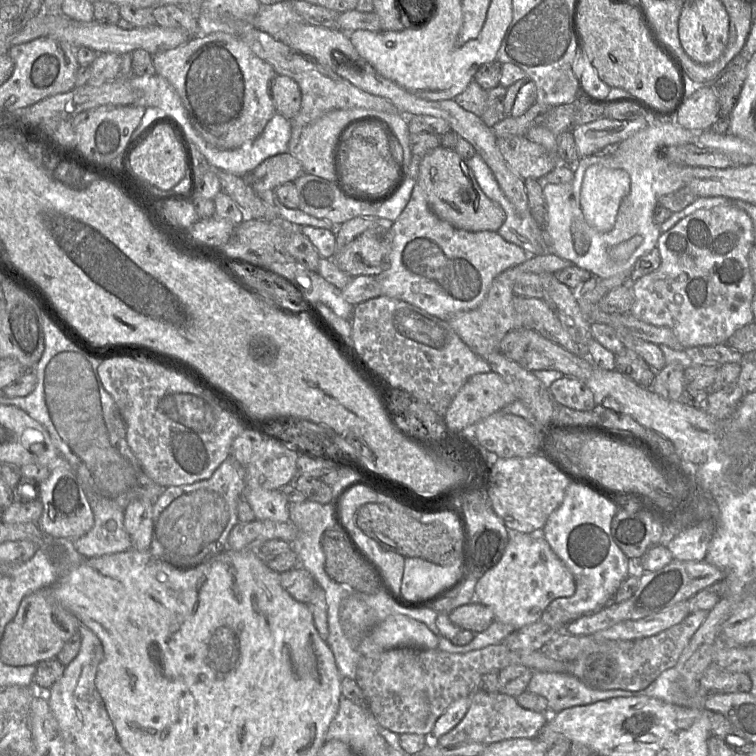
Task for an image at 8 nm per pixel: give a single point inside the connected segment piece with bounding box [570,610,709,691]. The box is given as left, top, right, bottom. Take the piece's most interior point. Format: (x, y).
(632, 665)

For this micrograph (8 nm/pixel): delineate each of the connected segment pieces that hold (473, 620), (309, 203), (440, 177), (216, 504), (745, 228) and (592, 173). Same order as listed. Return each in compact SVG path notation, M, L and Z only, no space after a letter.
M471 602L454 609L449 618L463 630L480 633L495 621L495 614L489 606L480 602Z
M304 173L295 181L300 203L299 209L335 226L356 217L376 217L377 207L346 198L332 181Z
M439 146L423 156L417 181L424 189L432 211L455 228L469 232L497 232L505 221L503 209L482 191L468 160L463 159L456 150Z
M231 455L209 479L164 489L154 504L150 552L181 569L192 568L219 555L227 548L231 530L239 523L239 496L244 494L245 467Z
M715 206L708 209L698 209L678 221L672 228L662 232L658 238L656 248L660 252L660 265L653 272L642 276L629 283L634 296L634 302L630 313L637 319L657 327L667 327L673 331L681 345L685 348L701 347L704 345L716 345L726 343L729 337L739 328L754 321L752 300L754 297L754 282L749 265L749 252L754 245L753 223L750 216L734 206Z
M599 164L589 166L580 192L580 206L588 225L601 232L610 231L629 189L630 178L624 170Z

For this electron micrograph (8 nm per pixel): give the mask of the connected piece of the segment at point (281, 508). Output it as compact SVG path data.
M246 489L246 499L257 520L272 520L275 522L290 520L290 502L281 489Z

